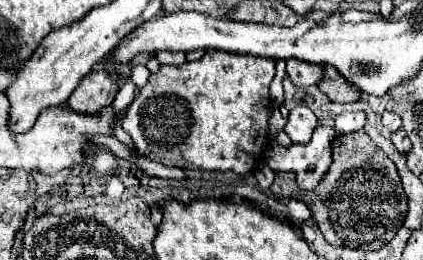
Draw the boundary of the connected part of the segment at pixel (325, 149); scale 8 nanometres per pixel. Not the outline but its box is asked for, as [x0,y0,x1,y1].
[265,126,335,190]

